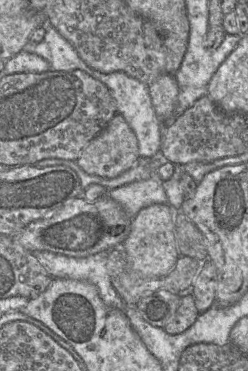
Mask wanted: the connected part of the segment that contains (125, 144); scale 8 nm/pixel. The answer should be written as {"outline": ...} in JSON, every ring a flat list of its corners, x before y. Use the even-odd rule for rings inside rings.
{"outline":[[116,113,105,128,85,146,76,162,87,174,115,178,133,167,139,158,134,132,124,117]]}

